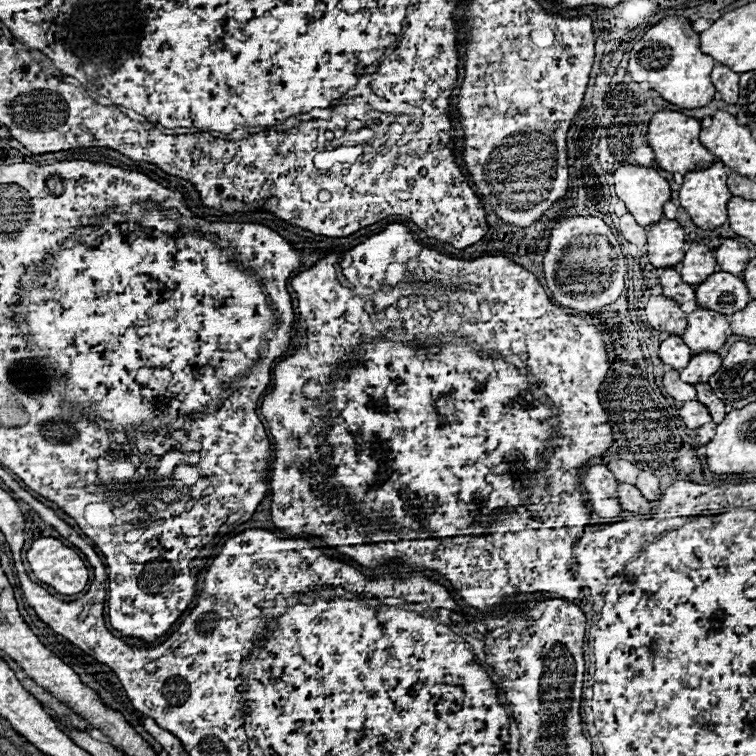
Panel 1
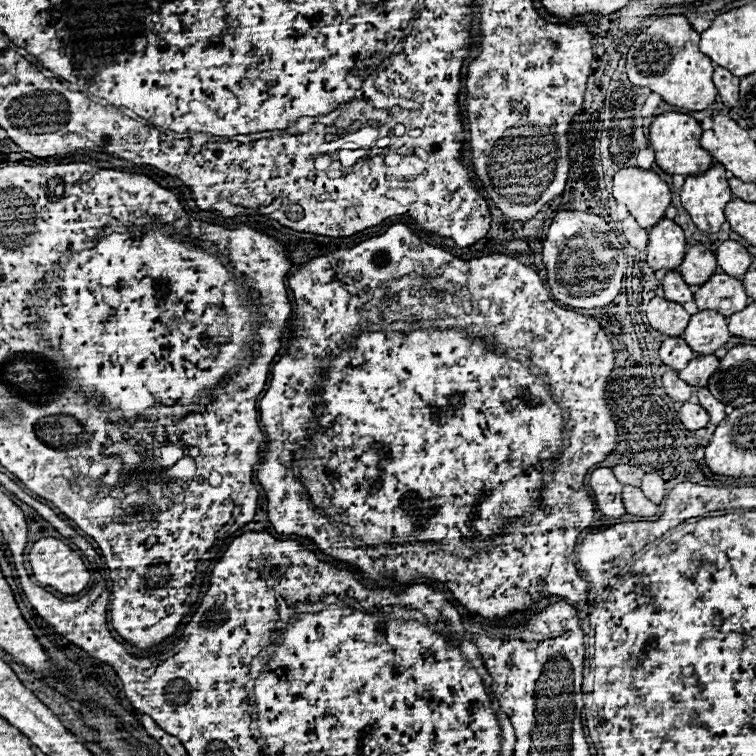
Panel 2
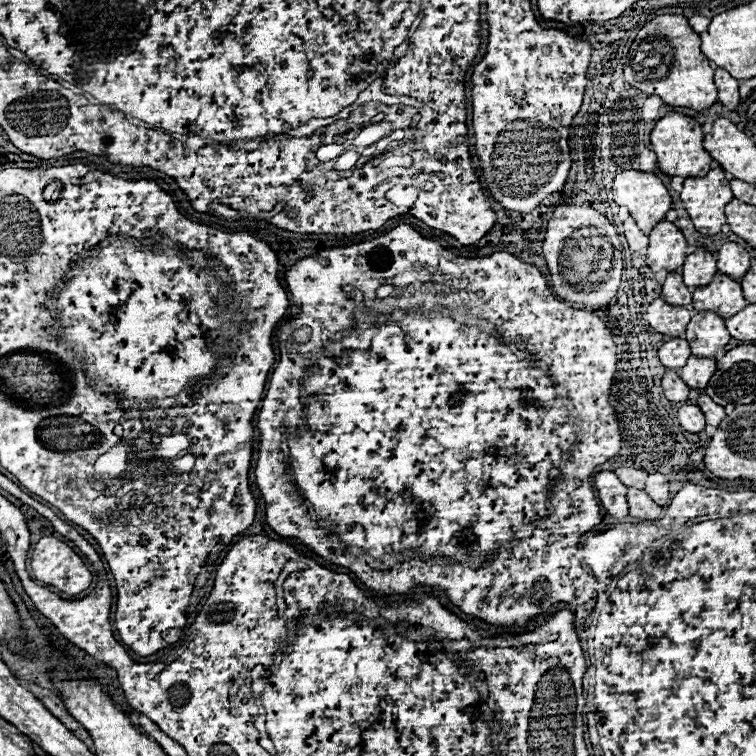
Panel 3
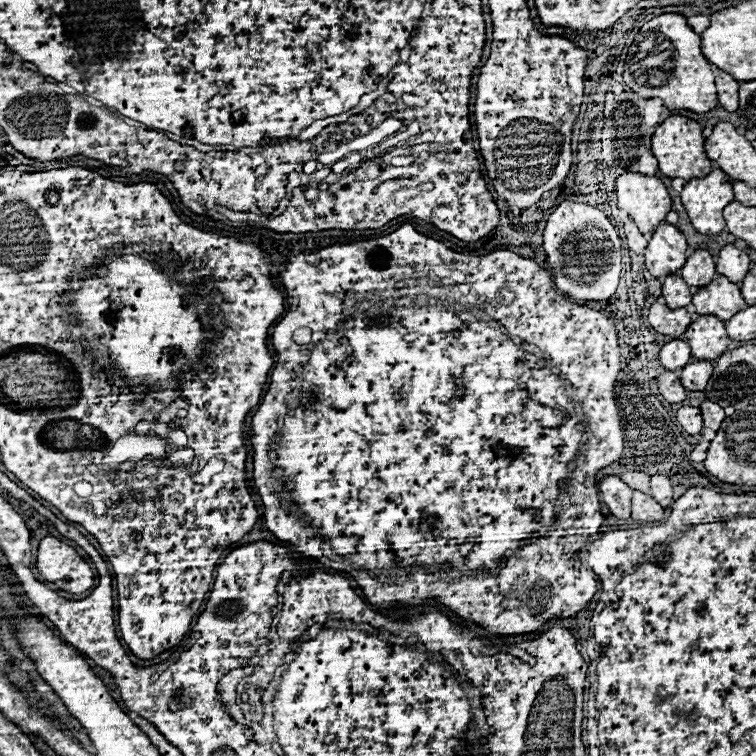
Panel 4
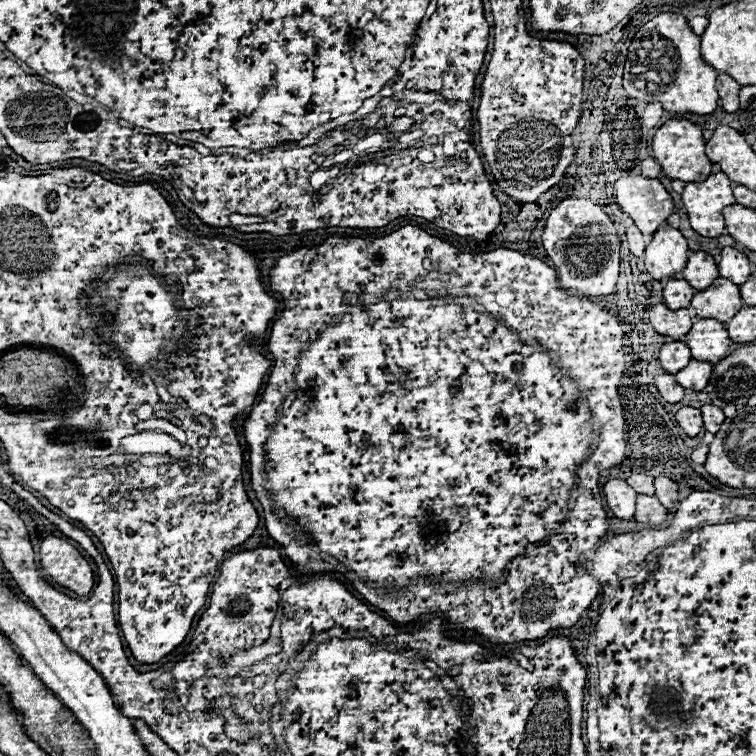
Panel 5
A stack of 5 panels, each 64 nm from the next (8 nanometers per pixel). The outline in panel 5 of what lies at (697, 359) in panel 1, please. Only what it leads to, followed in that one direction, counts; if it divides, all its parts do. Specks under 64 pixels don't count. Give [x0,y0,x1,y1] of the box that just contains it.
[676,360,712,392]

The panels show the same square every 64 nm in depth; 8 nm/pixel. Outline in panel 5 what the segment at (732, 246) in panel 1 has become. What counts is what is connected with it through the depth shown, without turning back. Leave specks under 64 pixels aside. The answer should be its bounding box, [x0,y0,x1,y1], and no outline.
[718,248,750,284]

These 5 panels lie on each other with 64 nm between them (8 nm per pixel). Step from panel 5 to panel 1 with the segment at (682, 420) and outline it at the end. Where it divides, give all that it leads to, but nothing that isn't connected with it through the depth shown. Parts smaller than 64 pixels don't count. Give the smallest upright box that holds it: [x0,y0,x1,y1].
[680,400,712,428]

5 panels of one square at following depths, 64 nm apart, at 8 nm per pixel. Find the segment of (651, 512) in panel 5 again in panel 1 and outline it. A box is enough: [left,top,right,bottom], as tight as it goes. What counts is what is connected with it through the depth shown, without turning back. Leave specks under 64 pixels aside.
[618,482,652,514]

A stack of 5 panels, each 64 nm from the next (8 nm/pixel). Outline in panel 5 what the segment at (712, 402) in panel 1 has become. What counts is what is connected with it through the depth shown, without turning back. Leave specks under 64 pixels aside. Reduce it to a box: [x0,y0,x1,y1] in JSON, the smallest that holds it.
[700,404,726,434]

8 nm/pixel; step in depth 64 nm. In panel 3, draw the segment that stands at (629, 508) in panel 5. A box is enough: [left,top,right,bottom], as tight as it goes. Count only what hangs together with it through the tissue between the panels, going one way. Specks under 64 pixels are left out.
[594,470,628,518]

